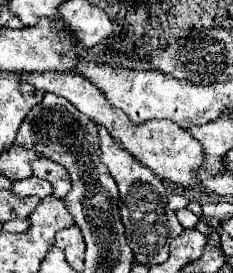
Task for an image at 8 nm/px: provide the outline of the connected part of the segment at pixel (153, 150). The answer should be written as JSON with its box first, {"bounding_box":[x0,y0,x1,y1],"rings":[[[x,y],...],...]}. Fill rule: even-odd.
{"bounding_box":[23,71,203,189],"rings":[[[47,71],[47,73],[27,73],[23,75],[23,81],[31,81],[41,91],[57,93],[65,99],[69,99],[81,113],[91,117],[95,123],[105,127],[111,137],[121,143],[121,147],[131,153],[141,165],[147,165],[155,175],[161,175],[173,183],[179,183],[189,189],[199,189],[197,185],[197,171],[201,169],[203,153],[199,141],[193,141],[185,129],[181,129],[175,123],[169,121],[145,121],[145,123],[131,123],[129,117],[121,111],[109,105],[105,95],[83,75],[79,73],[61,73],[61,71]]]}

